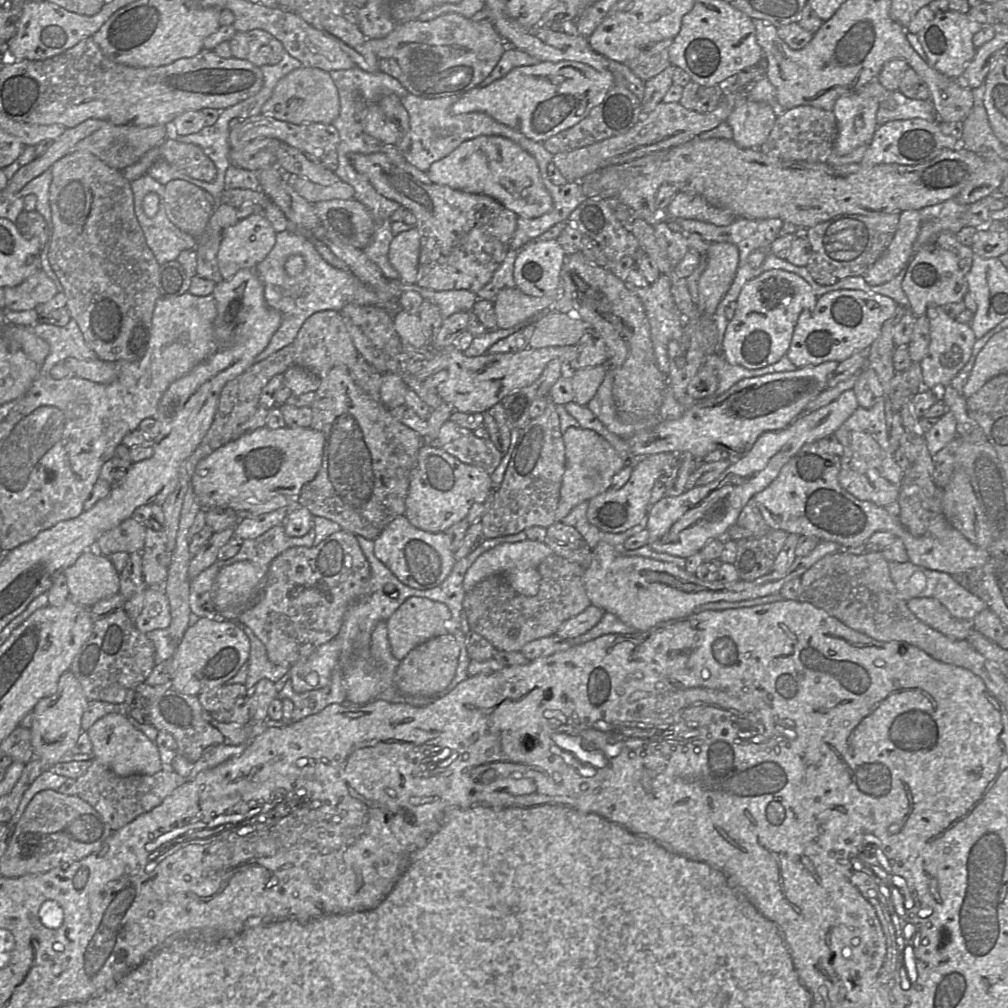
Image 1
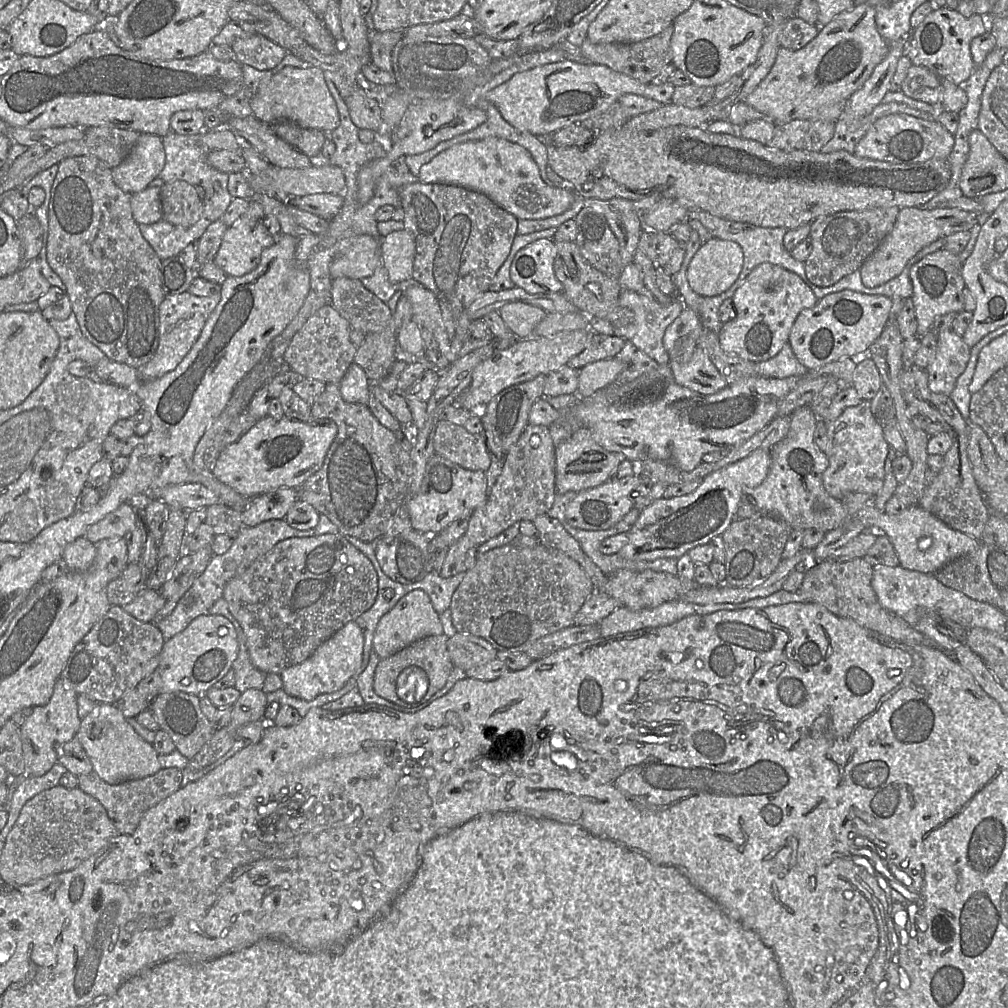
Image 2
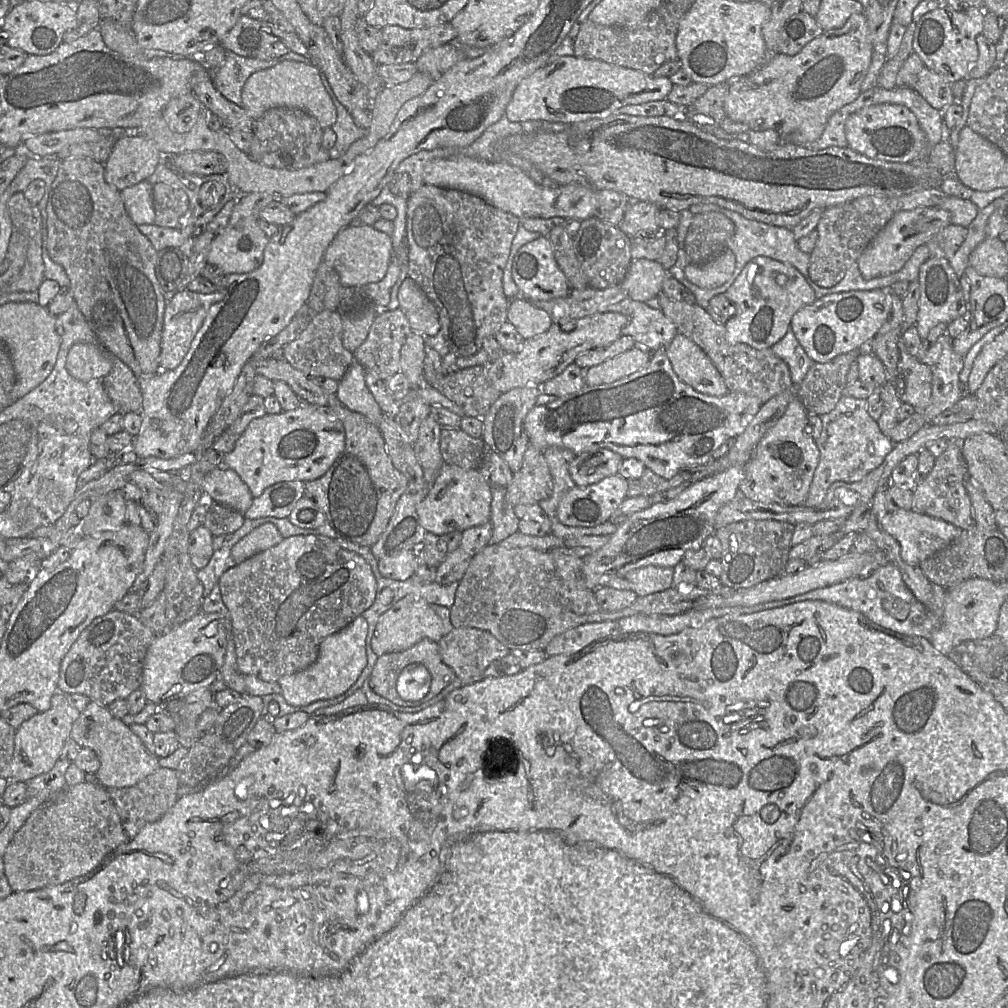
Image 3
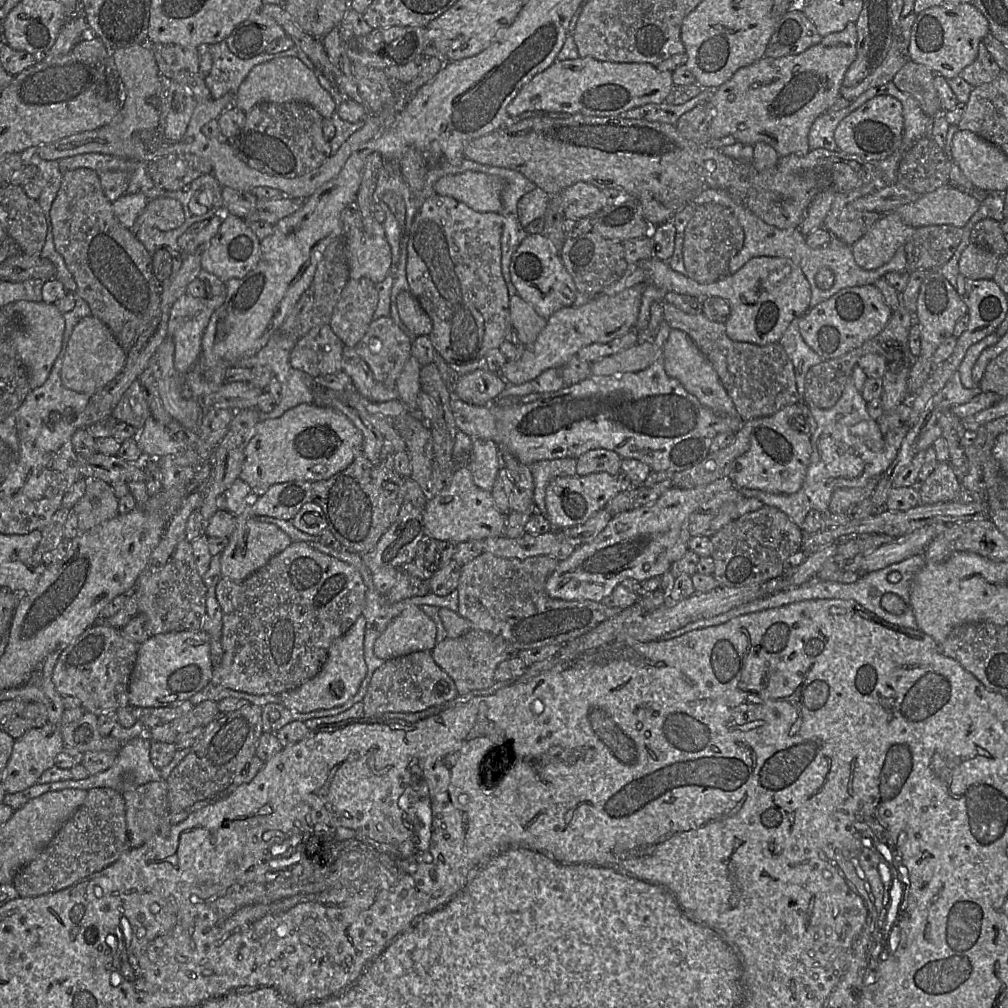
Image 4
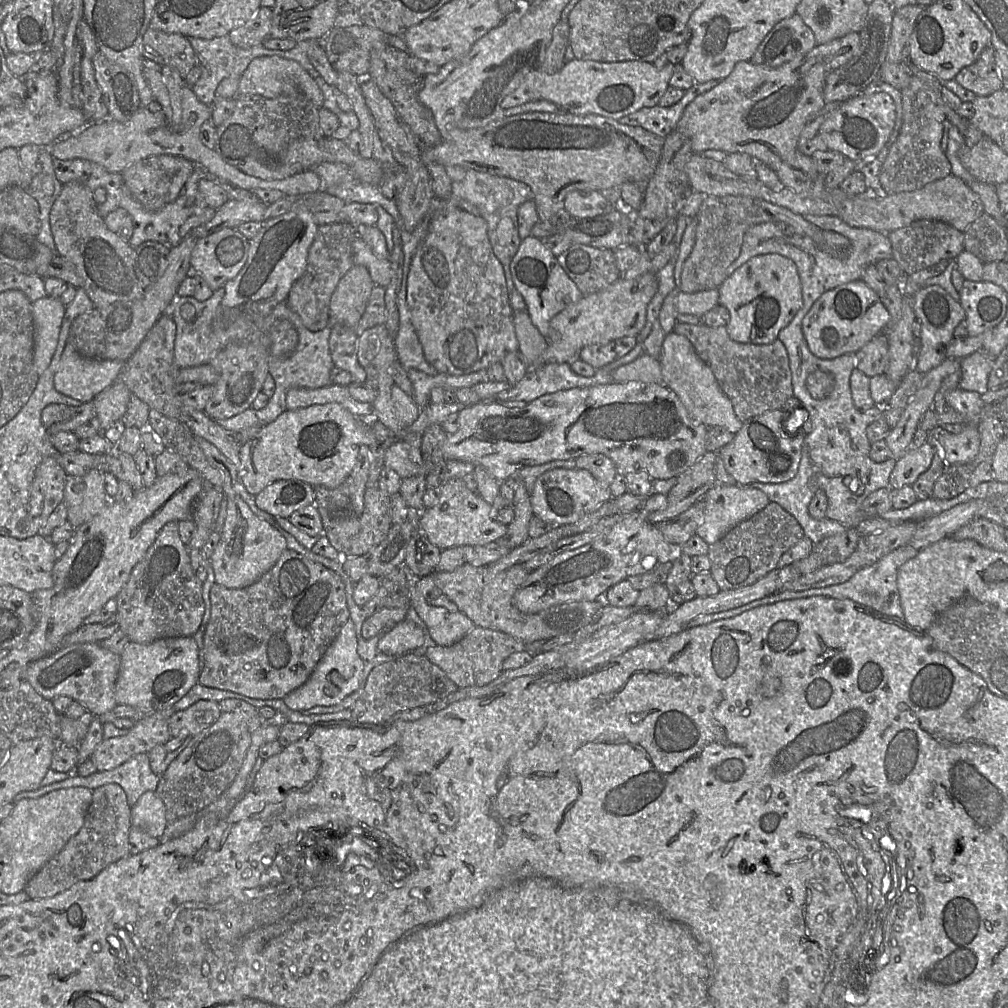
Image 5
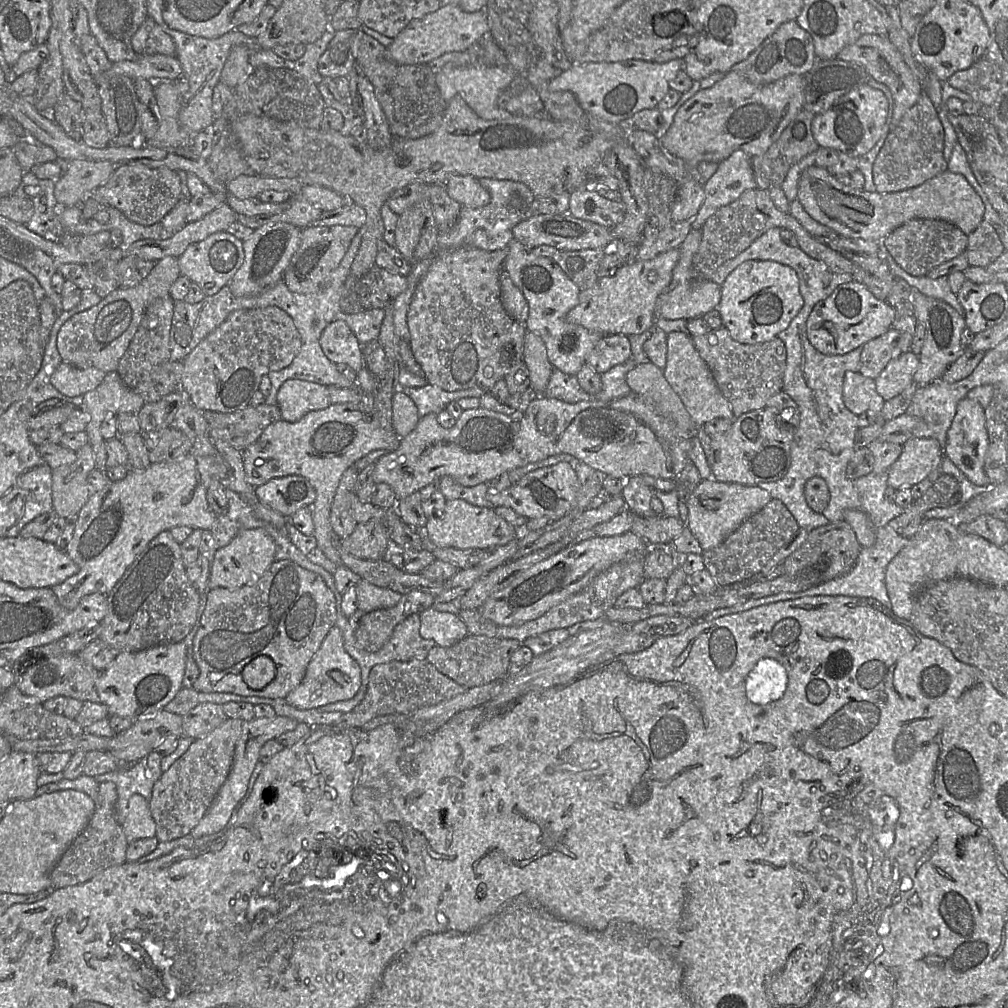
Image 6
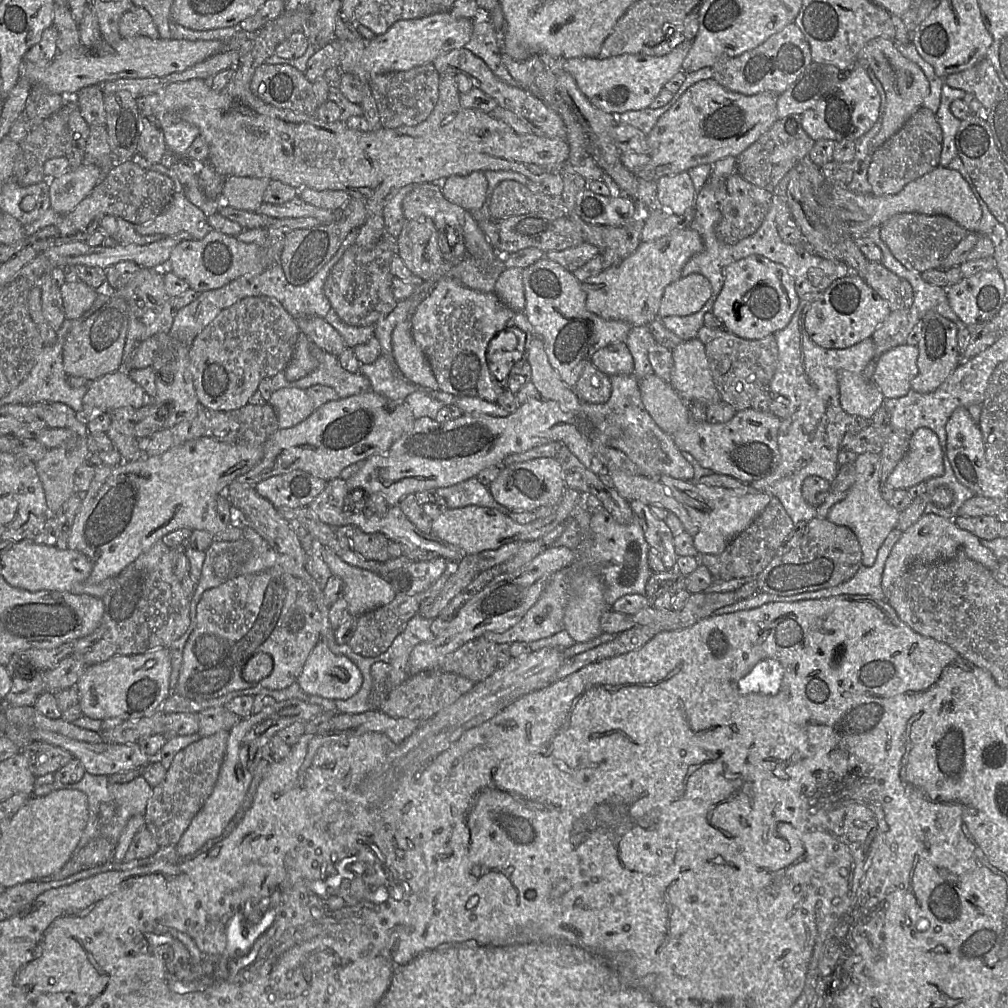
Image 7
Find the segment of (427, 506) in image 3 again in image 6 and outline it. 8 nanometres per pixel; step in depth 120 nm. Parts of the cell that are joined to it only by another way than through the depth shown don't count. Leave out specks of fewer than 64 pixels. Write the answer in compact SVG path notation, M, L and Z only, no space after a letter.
M462 499L446 500L444 509L427 519L423 529L426 539L441 548L480 548L504 545L519 537L519 529L496 514L493 508L472 505Z

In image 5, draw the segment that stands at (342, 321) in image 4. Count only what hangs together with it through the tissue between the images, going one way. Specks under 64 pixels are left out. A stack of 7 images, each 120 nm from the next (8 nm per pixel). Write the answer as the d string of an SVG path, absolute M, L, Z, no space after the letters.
M353 265L339 280L330 299L329 322L355 331L369 301L374 283L365 266Z

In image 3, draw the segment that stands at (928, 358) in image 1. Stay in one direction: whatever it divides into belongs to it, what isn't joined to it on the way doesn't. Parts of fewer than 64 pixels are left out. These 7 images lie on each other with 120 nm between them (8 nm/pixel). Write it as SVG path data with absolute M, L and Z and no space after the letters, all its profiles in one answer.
M952 344L943 346L938 363L932 368L931 403L923 411L928 424L963 398L959 380L963 367L964 357L954 352Z

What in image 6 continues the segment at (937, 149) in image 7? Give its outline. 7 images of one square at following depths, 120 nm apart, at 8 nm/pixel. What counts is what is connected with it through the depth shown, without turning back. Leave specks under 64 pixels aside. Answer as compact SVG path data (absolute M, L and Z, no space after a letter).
M922 92L916 104L891 129L873 163L876 192L891 193L917 187L947 171L948 163L943 154L944 134L938 110L927 94Z

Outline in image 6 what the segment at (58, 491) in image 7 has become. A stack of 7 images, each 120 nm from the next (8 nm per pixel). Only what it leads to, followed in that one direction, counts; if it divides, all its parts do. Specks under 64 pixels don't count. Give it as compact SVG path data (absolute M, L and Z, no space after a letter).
M89 442L76 451L75 462L52 469L53 510L59 517L78 516L92 494L87 476L93 469L95 460Z

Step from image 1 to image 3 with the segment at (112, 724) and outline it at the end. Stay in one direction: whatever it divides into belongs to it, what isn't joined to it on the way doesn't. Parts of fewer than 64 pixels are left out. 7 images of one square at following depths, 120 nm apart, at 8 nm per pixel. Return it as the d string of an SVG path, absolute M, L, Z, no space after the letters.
M90 701L78 719L73 723L70 737L81 747L93 750L100 761L96 778L104 788L133 786L146 776L154 773L160 765L158 757L150 753L121 719L115 718L108 707Z

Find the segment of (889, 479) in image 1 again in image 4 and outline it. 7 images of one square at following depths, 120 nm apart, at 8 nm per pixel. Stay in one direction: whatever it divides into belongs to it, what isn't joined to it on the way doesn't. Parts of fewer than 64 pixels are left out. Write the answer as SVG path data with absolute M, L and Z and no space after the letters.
M850 377L846 382L841 397L829 409L808 407L815 420L815 430L810 435L811 454L807 473L801 488L793 494L772 494L761 490L737 488L744 497L753 497L762 501L764 505L773 506L785 513L799 528L810 510L817 510L822 514L830 514L828 506L832 493L838 488L857 488L865 486L871 478L880 476L892 464L898 450L886 445L884 435L881 433L877 422L867 412L867 403L854 386Z

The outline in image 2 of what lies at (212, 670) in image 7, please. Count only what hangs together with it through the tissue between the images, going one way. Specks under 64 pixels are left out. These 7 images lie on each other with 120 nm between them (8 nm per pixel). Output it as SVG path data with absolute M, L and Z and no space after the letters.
M324 534L320 536L288 538L277 543L266 554L256 559L247 569L231 578L223 590L223 598L228 604L228 609L239 622L245 638L250 660L254 667L268 674L280 674L290 666L294 666L307 660L318 646L329 639L342 627L351 621L355 621L374 604L378 594L378 576L366 555L354 547L349 540L340 534Z

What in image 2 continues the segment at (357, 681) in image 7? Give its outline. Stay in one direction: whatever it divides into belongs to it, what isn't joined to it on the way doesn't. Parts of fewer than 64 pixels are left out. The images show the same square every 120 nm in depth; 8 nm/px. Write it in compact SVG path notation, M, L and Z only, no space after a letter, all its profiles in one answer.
M351 621L321 643L312 655L300 664L290 666L280 673L284 691L293 697L312 700L321 694L342 688L361 666L364 633L356 621Z

